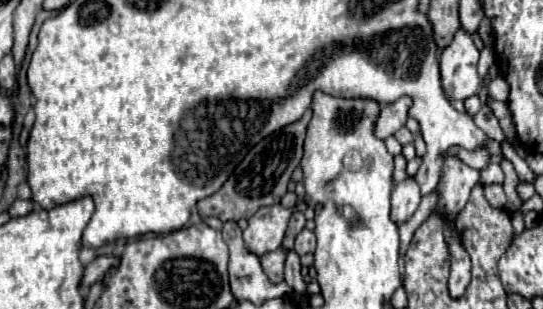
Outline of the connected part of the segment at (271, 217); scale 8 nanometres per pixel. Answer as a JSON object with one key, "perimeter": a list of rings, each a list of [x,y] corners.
{"perimeter":[[[299,202],[291,208],[285,208],[281,204],[259,208],[259,212],[255,212],[255,216],[249,218],[249,226],[243,230],[245,244],[257,256],[277,250],[281,246],[283,236],[285,236],[289,218],[295,212],[304,212],[307,208],[305,202]]]}

